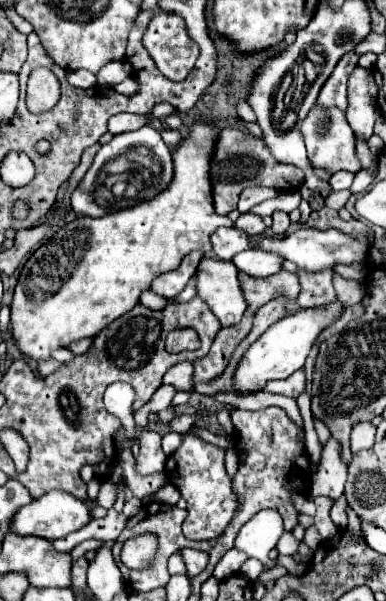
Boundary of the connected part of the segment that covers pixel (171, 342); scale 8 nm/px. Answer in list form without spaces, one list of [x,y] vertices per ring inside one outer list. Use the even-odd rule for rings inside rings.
[[[182,328],[172,330],[166,338],[166,350],[168,352],[182,352],[182,350],[194,350],[200,347],[200,339],[196,330]]]

